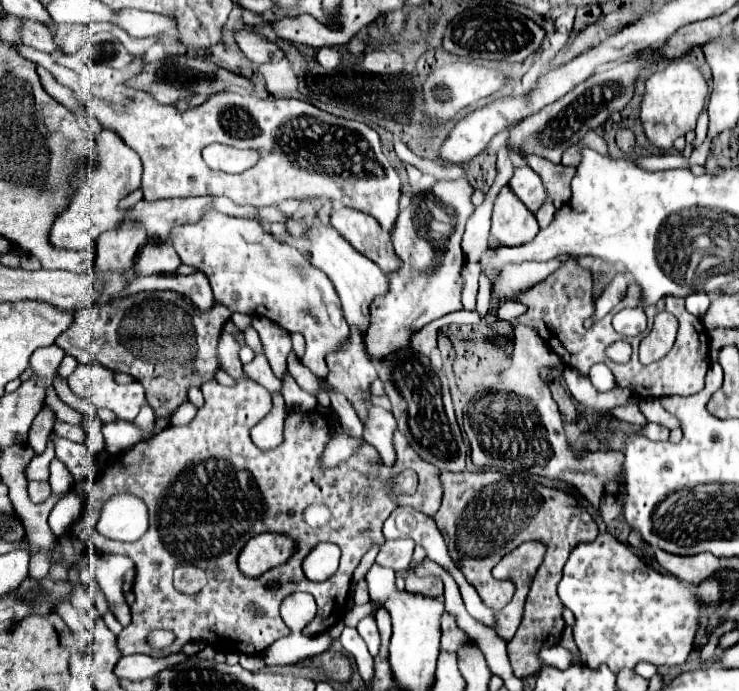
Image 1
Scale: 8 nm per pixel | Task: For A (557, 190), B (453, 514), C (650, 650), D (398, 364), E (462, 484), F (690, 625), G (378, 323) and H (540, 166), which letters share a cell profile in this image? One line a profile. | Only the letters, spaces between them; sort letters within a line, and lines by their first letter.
A H
B E
C F
D
G

